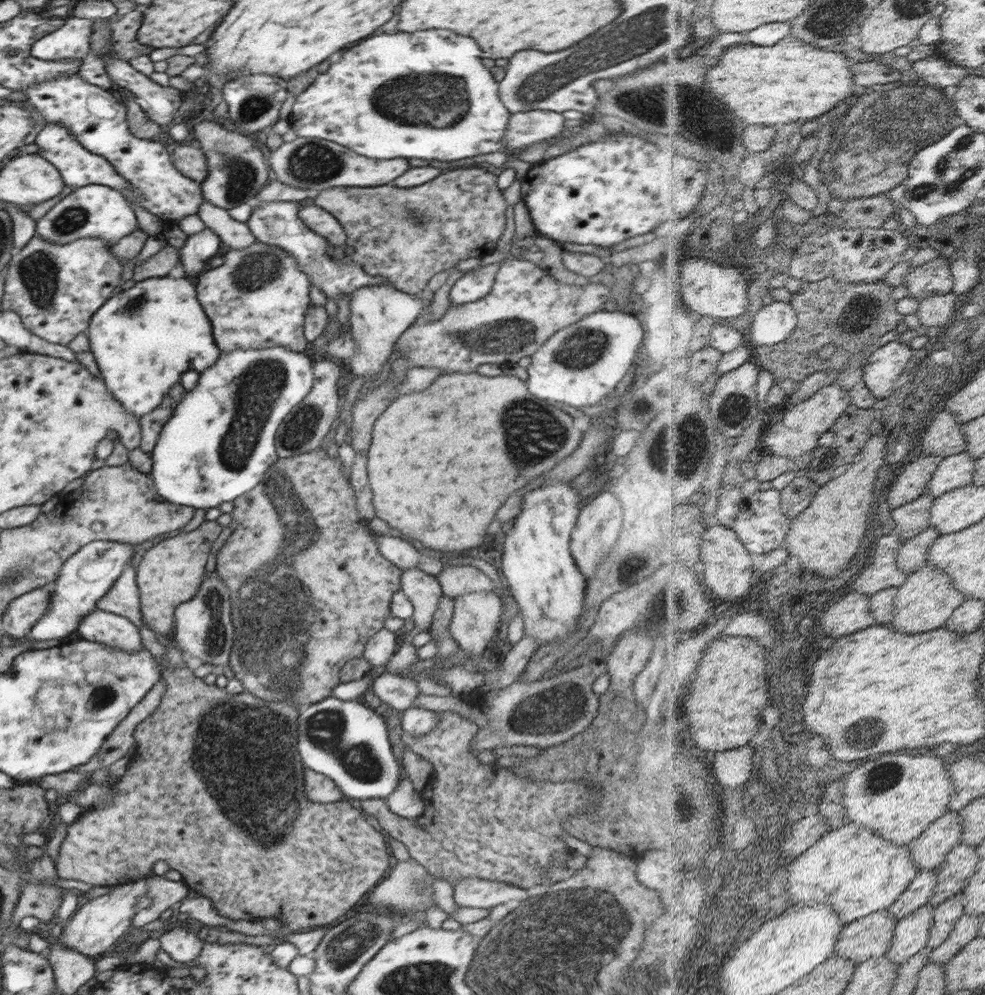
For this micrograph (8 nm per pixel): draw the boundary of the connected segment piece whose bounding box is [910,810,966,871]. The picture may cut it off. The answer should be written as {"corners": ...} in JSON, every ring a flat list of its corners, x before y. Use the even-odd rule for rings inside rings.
{"corners":[[952,810,936,820,922,836,916,838,910,846,911,857,918,868,921,871,940,869,950,851,963,842,964,826,966,821,962,812]]}

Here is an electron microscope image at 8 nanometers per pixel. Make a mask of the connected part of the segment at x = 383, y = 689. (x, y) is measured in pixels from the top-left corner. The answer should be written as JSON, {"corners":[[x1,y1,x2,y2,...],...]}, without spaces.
{"corners":[[382,672,371,682,371,685,372,692,380,698,381,702,400,711,414,707,414,700,422,693,416,680,388,672]]}

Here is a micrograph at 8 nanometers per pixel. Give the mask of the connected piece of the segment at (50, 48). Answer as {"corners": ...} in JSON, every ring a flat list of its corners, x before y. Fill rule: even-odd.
{"corners":[[70,16,66,18,66,23,58,30,46,34,32,46,30,53,40,60,62,60,63,58,79,58,82,63,83,58,89,53,90,39,92,34,91,20,89,18,76,18]]}

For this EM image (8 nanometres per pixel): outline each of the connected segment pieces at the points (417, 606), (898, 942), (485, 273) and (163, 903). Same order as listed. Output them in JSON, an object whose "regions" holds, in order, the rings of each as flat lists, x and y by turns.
{"regions":[[[417,568,404,570,401,574,401,591,414,606,412,616,414,628,420,632,429,631,432,616,438,610,443,595,437,577]],[[931,902,919,908,905,919,898,921,892,946,886,956,903,965,922,952,930,942,936,922,937,908]],[[503,261,466,271,450,290,452,305,461,305,483,299,491,290,497,270]],[[161,876,147,878,146,886,148,886,146,896,152,899,152,904,149,908,140,909,134,916,132,923,138,929,149,922,154,922,164,910,176,902,184,901,189,894,189,888,184,882,173,882]]]}

